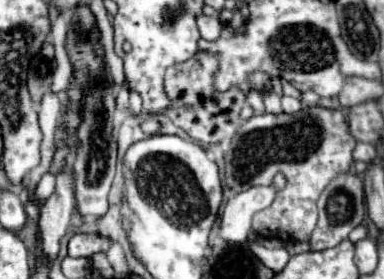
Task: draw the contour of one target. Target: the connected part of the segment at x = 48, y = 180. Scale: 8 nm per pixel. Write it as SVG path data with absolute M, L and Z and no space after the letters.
M48 172L48 174L42 176L42 180L40 180L38 188L36 188L36 198L46 200L46 198L52 196L52 192L54 192L54 174Z

